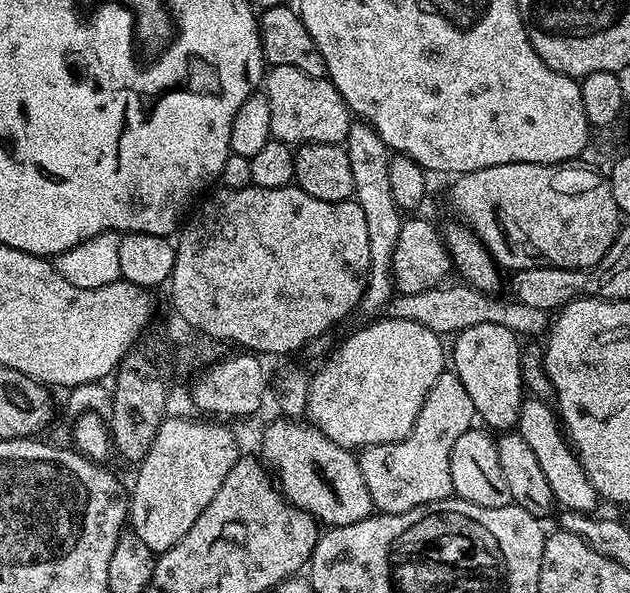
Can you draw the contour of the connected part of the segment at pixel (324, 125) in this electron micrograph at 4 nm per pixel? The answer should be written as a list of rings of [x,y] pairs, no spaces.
[[[273,66],[265,74],[264,92],[272,110],[270,136],[291,147],[328,143],[342,145],[352,124],[350,108],[344,103],[340,91],[326,77],[304,75],[297,67]]]

